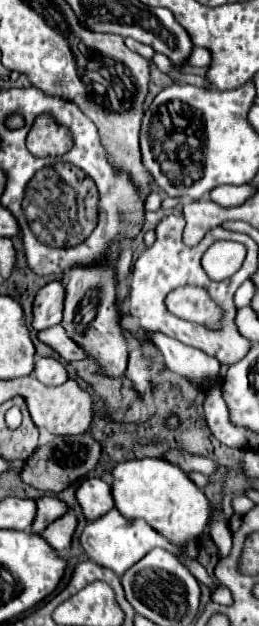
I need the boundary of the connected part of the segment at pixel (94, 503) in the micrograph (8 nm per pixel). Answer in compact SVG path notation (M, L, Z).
M87 478L81 482L81 486L75 492L83 514L87 520L101 518L111 508L115 508L115 500L111 494L111 486L103 482L101 478Z

